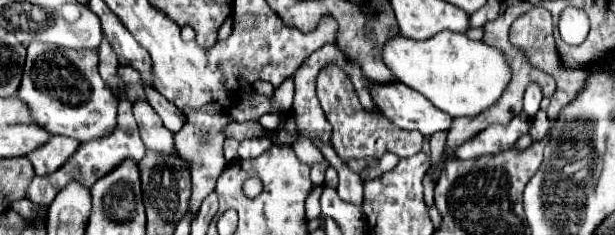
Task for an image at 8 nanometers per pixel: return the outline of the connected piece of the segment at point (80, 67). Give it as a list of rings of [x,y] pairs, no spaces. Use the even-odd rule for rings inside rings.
[[[43,41],[29,43],[17,97],[29,107],[29,113],[39,127],[53,135],[65,135],[77,141],[91,141],[115,129],[119,99],[99,77],[97,61],[97,53],[71,51]]]

